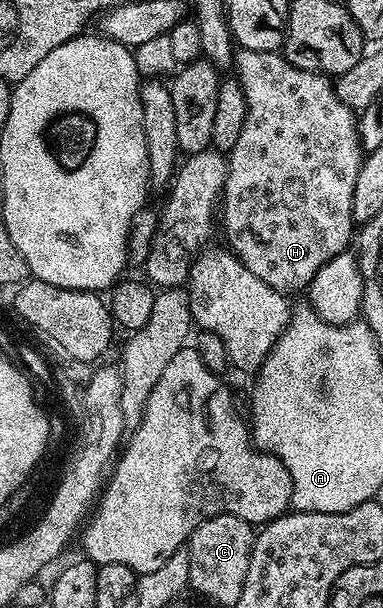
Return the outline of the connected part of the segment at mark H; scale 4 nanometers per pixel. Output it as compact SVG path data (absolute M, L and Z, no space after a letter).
M238 49L235 54L235 77L243 88L243 96L247 96L247 120L243 120L243 132L239 132L235 148L227 151L229 171L219 207L219 218L222 223L225 221L228 249L243 263L247 272L255 272L255 276L259 276L259 280L263 280L267 288L275 288L280 294L293 296L296 290L304 291L308 287L323 264L327 264L332 257L348 251L354 241L355 223L351 212L351 196L355 194L355 176L359 176L363 157L361 141L357 135L357 114L351 108L347 108L343 100L339 100L334 83L326 75L295 68L281 52Z

